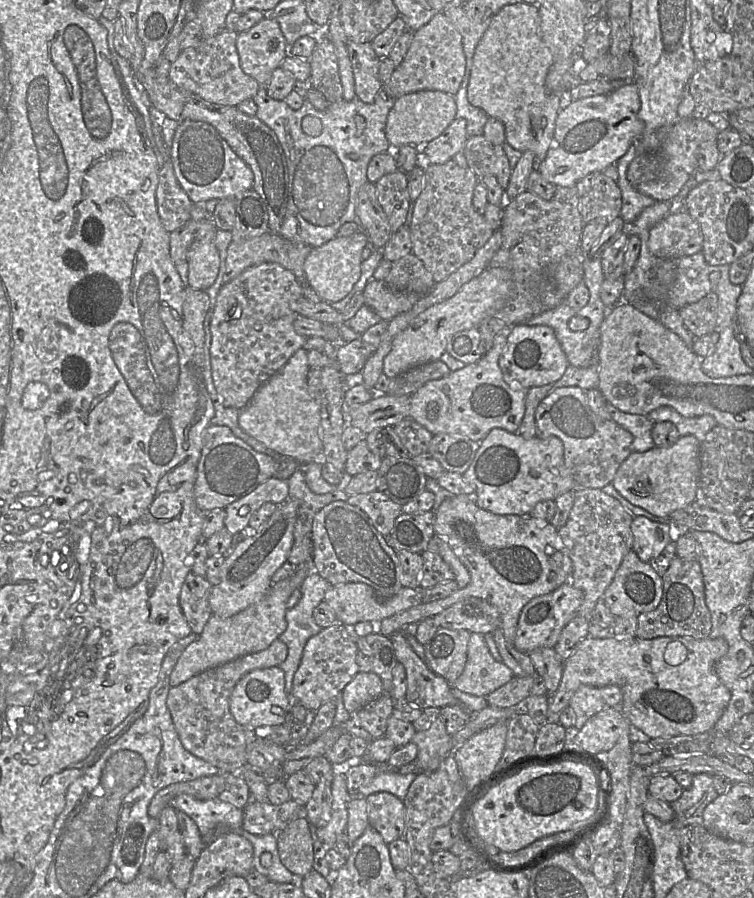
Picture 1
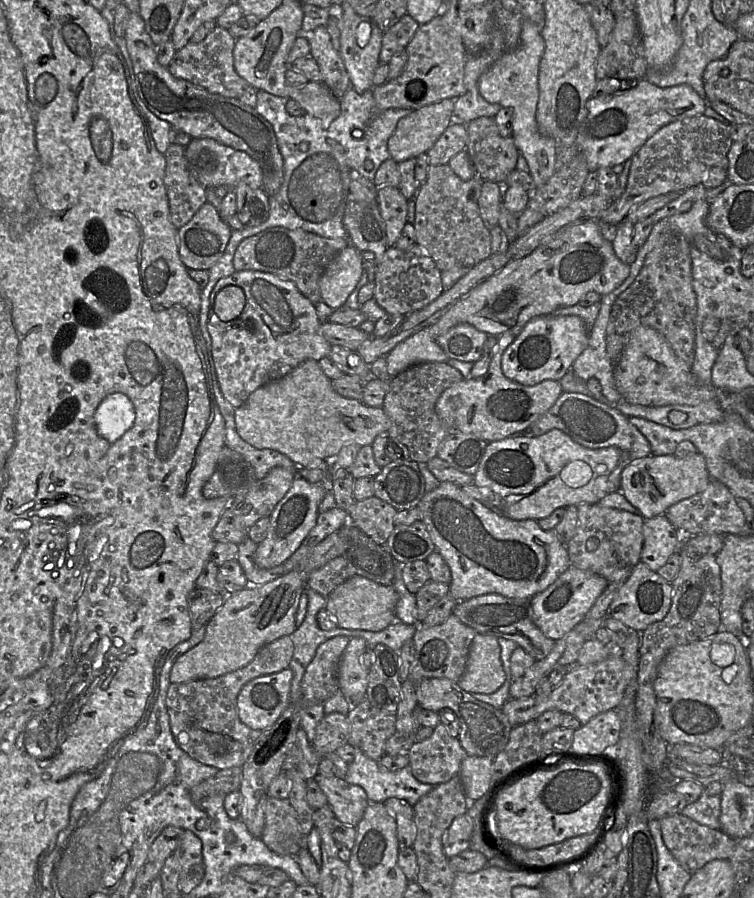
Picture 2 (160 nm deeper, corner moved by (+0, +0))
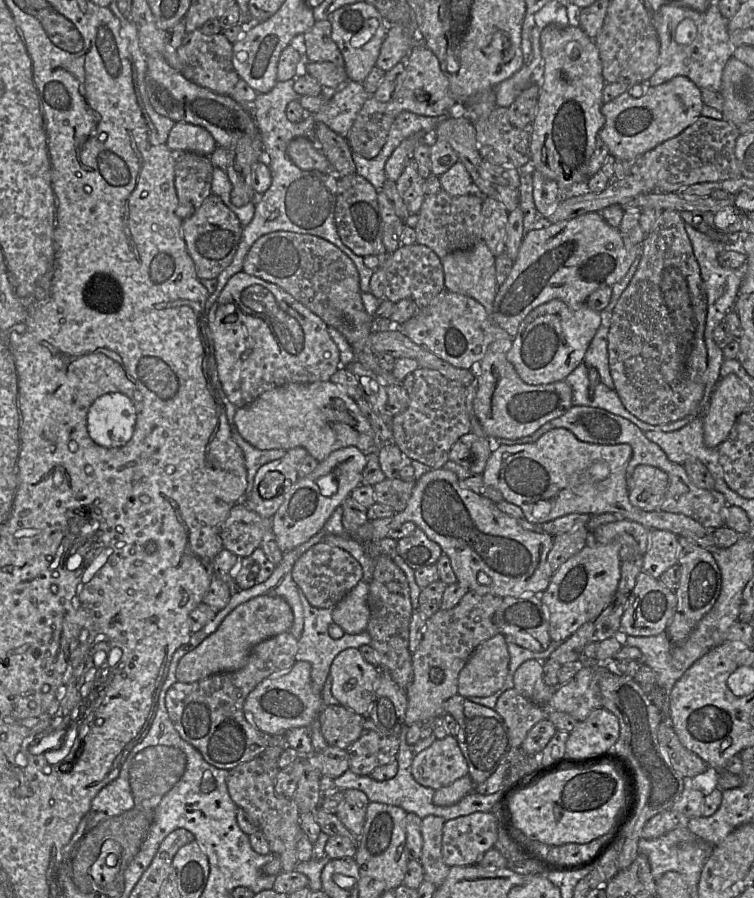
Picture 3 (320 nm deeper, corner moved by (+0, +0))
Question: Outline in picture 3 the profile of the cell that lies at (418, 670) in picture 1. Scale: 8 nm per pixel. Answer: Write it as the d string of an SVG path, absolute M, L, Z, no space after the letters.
M459 694L446 700L443 710L453 716L459 725L456 739L468 765L468 775L476 786L485 782L503 763L512 748L505 721L494 709L475 704Z

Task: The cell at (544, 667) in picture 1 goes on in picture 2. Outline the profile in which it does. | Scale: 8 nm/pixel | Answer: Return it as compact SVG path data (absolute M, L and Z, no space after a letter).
M484 594L458 602L452 613L477 633L491 634L498 638L512 640L536 661L545 658L556 642L546 637L535 625L531 599L508 598L499 594Z

